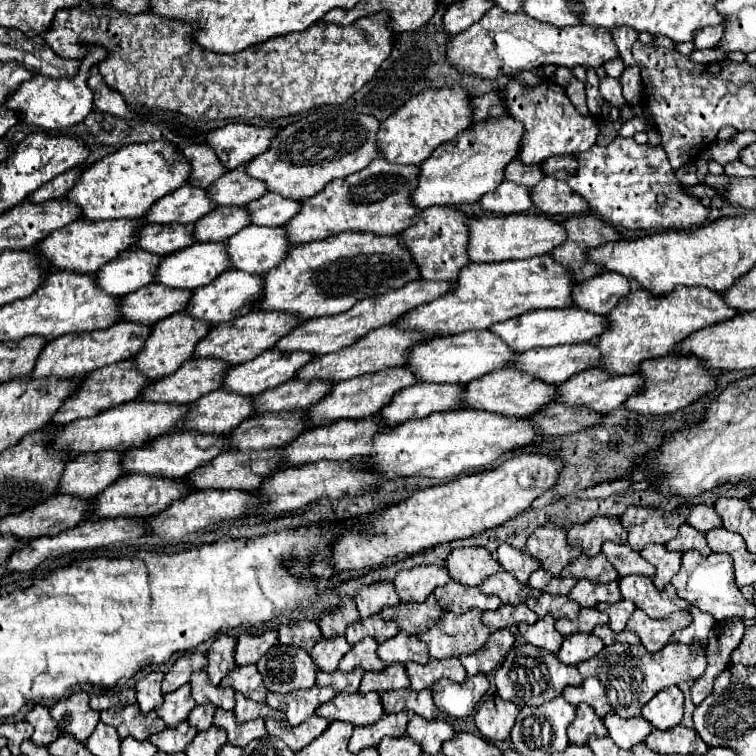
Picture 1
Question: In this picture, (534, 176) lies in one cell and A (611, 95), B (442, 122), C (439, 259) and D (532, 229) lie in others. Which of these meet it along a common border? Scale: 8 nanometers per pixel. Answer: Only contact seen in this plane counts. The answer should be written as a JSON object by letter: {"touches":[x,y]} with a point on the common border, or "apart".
{"A":"apart","B":"apart","C":"apart","D":"apart"}

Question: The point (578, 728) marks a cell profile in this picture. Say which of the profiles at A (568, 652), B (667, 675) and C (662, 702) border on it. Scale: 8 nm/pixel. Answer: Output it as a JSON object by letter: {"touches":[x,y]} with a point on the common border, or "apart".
{"A":"apart","B":{"touches":[592,708]},"C":"apart"}

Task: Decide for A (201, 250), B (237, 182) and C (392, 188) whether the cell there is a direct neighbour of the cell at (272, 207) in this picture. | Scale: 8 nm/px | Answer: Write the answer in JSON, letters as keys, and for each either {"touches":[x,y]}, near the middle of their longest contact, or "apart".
{"A":"apart","B":{"touches":[255,198]},"C":{"touches":[293,215]}}

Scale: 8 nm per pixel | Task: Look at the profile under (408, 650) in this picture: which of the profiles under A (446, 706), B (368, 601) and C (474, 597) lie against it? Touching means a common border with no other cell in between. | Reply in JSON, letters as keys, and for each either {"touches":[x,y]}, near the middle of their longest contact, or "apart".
{"A":"apart","B":"apart","C":"apart"}

